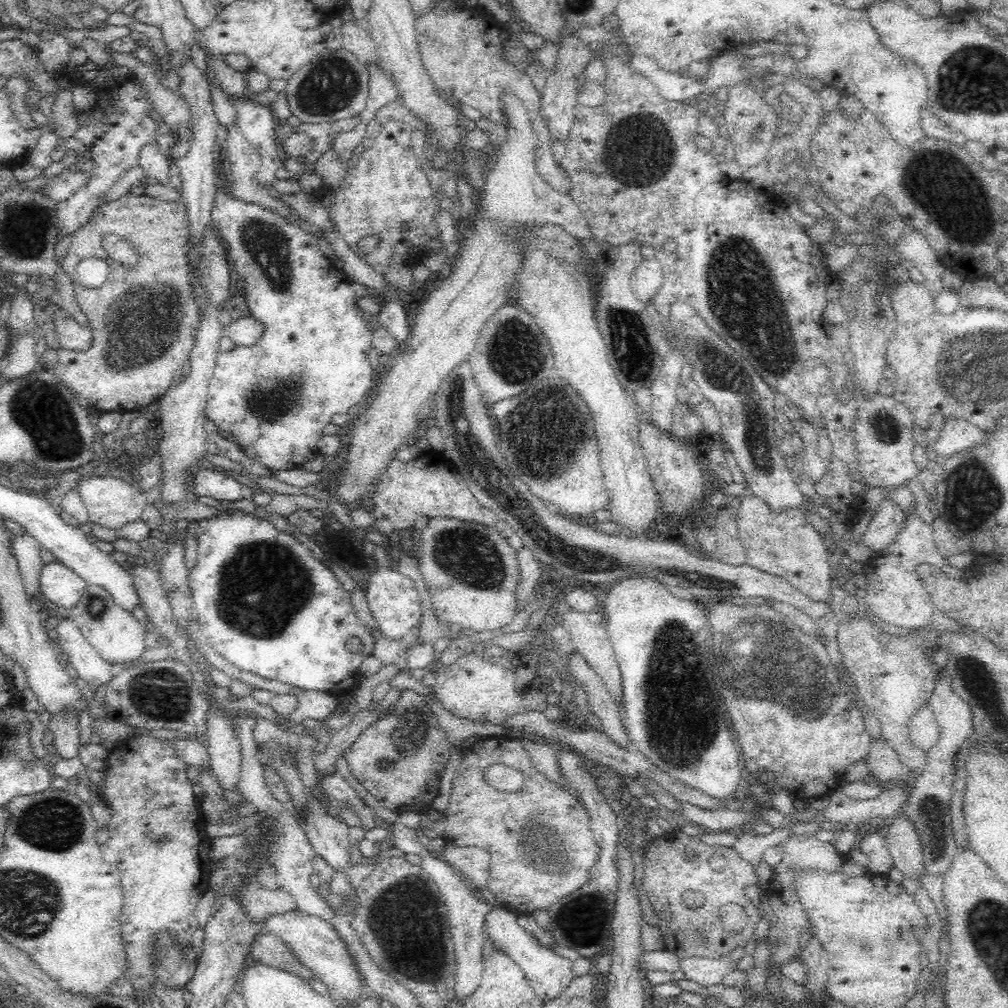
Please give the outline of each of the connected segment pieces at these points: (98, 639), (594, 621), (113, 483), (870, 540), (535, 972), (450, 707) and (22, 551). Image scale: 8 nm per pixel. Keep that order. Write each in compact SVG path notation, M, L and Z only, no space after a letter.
M87 583L82 598L71 608L71 620L80 629L94 650L109 663L134 662L144 655L146 627L135 620L130 611L118 606L112 595L102 586Z
M571 608L571 611L564 615L559 615L560 624L568 633L570 640L574 643L576 650L585 658L585 661L602 677L608 692L614 697L616 706L621 711L624 709L623 694L622 694L622 675L617 661L616 655L613 651L610 639L607 637L607 630L605 620L599 612L592 611L589 613L582 613Z
M94 476L81 481L75 491L86 505L89 514L89 523L98 524L106 528L122 528L128 522L140 519L146 503L146 493L138 491L120 478L112 476Z
M885 498L876 509L868 528L861 534L860 543L875 552L885 549L902 530L906 515L895 502Z
M503 906L490 909L484 917L484 936L492 941L494 949L503 950L514 963L518 964L538 998L545 1002L560 996L560 993L566 990L574 978L572 975L573 962L542 946L532 934L518 924L516 918L516 913L506 910Z
M468 652L448 666L435 664L430 672L436 677L432 688L437 694L437 699L446 710L456 716L470 719L472 722L500 725L510 716L522 714L528 709L522 699L523 692L516 689L514 670L491 663L483 659L482 654Z
M28 533L15 536L11 540L11 553L16 557L19 573L21 574L23 585L30 598L40 596L39 578L42 567L45 565L40 556L41 548L38 541Z

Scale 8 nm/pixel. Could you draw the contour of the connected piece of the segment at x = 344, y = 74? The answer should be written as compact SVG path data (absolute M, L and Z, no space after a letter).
M326 50L303 64L285 86L289 109L302 122L331 122L353 118L364 110L369 95L369 69L349 50Z

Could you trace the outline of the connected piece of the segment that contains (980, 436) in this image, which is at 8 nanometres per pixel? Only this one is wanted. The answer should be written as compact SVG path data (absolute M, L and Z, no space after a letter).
M946 418L935 442L935 453L944 456L954 456L962 450L970 450L980 446L986 440L986 433L965 418Z

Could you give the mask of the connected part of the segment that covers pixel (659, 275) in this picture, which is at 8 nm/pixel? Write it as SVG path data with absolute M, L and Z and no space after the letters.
M644 259L632 274L632 290L642 304L653 299L663 281L663 272L658 260Z

